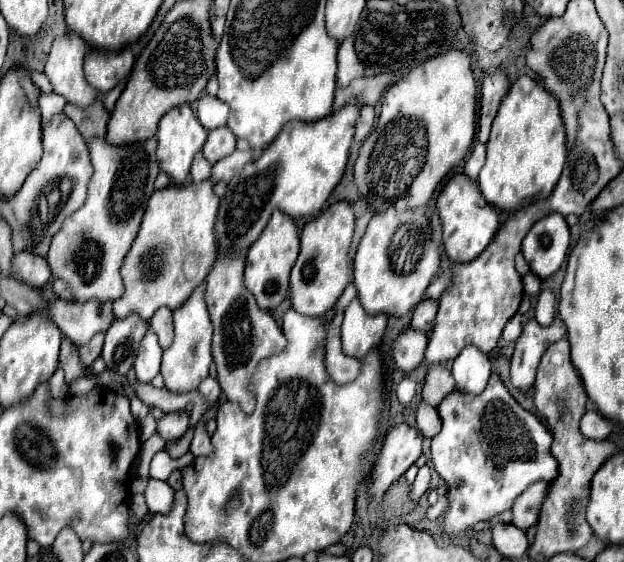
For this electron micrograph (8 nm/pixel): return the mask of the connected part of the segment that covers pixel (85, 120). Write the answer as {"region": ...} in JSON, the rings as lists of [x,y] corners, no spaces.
{"region":[[[100,98],[94,104],[90,104],[90,108],[84,108],[84,110],[72,108],[72,106],[68,106],[68,108],[70,108],[68,116],[80,128],[80,134],[82,134],[84,140],[106,136],[106,126],[108,126],[108,120],[110,120],[110,112],[104,108]]]}

